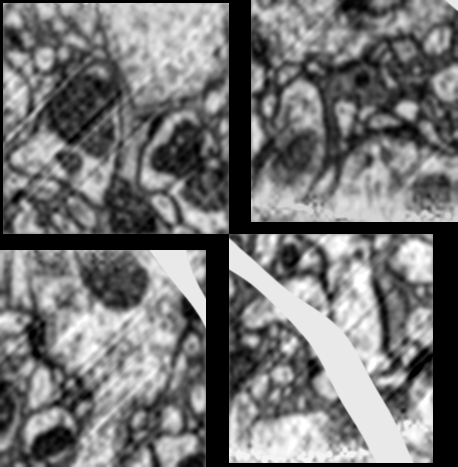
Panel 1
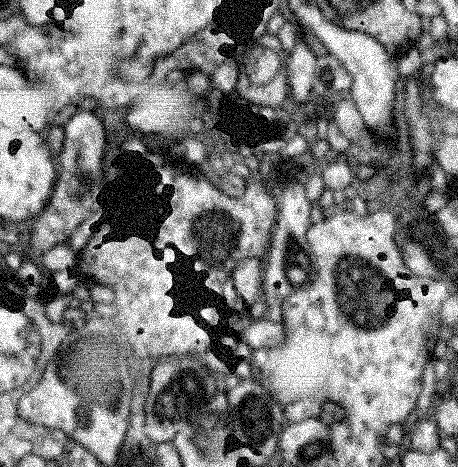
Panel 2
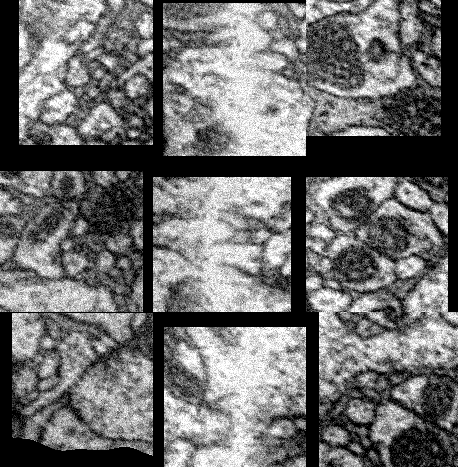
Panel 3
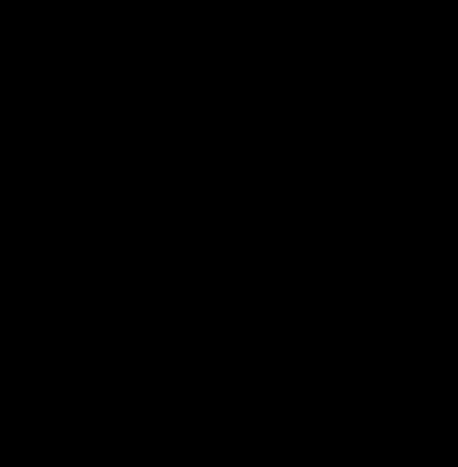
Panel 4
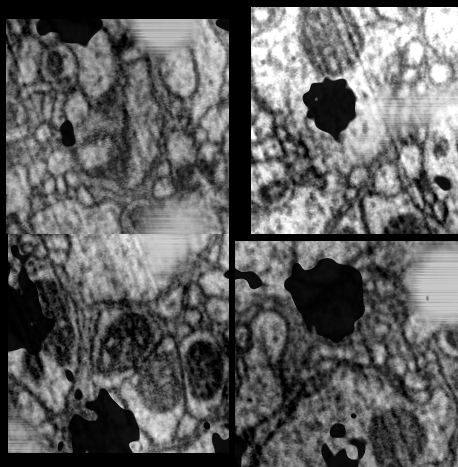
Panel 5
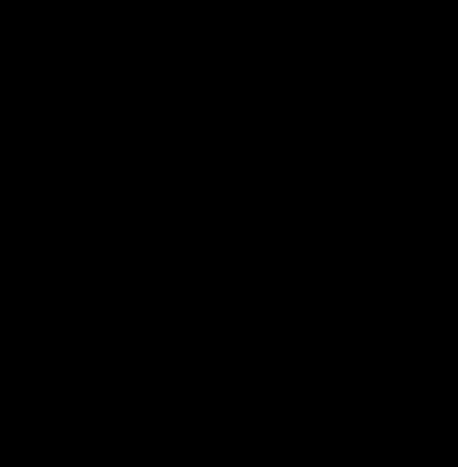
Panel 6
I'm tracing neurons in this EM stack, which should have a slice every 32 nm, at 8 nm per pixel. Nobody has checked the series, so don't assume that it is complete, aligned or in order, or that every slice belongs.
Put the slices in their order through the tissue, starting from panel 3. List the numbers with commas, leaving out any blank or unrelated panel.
3, 1, 2, 5

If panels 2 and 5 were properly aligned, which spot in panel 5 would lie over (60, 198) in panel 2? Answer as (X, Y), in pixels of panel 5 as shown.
(243, 397)

